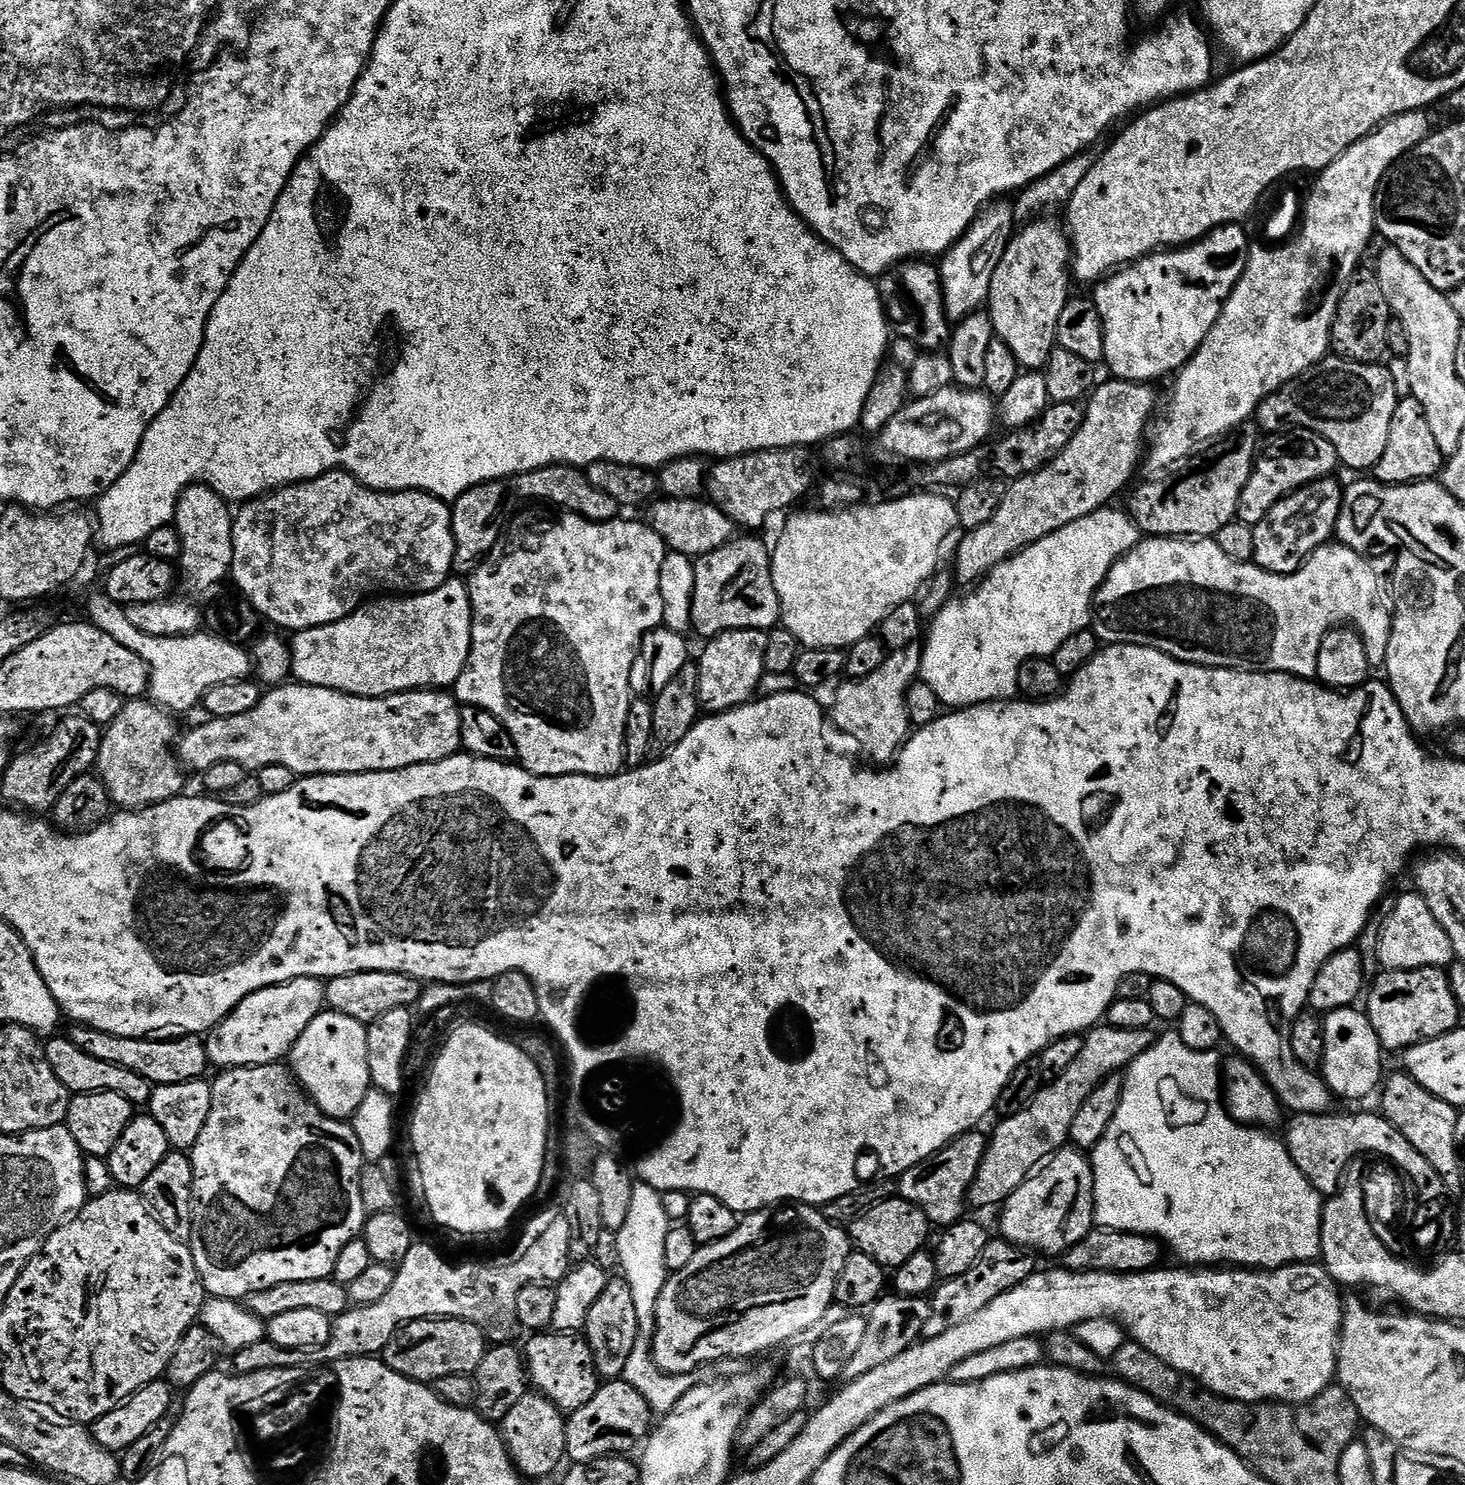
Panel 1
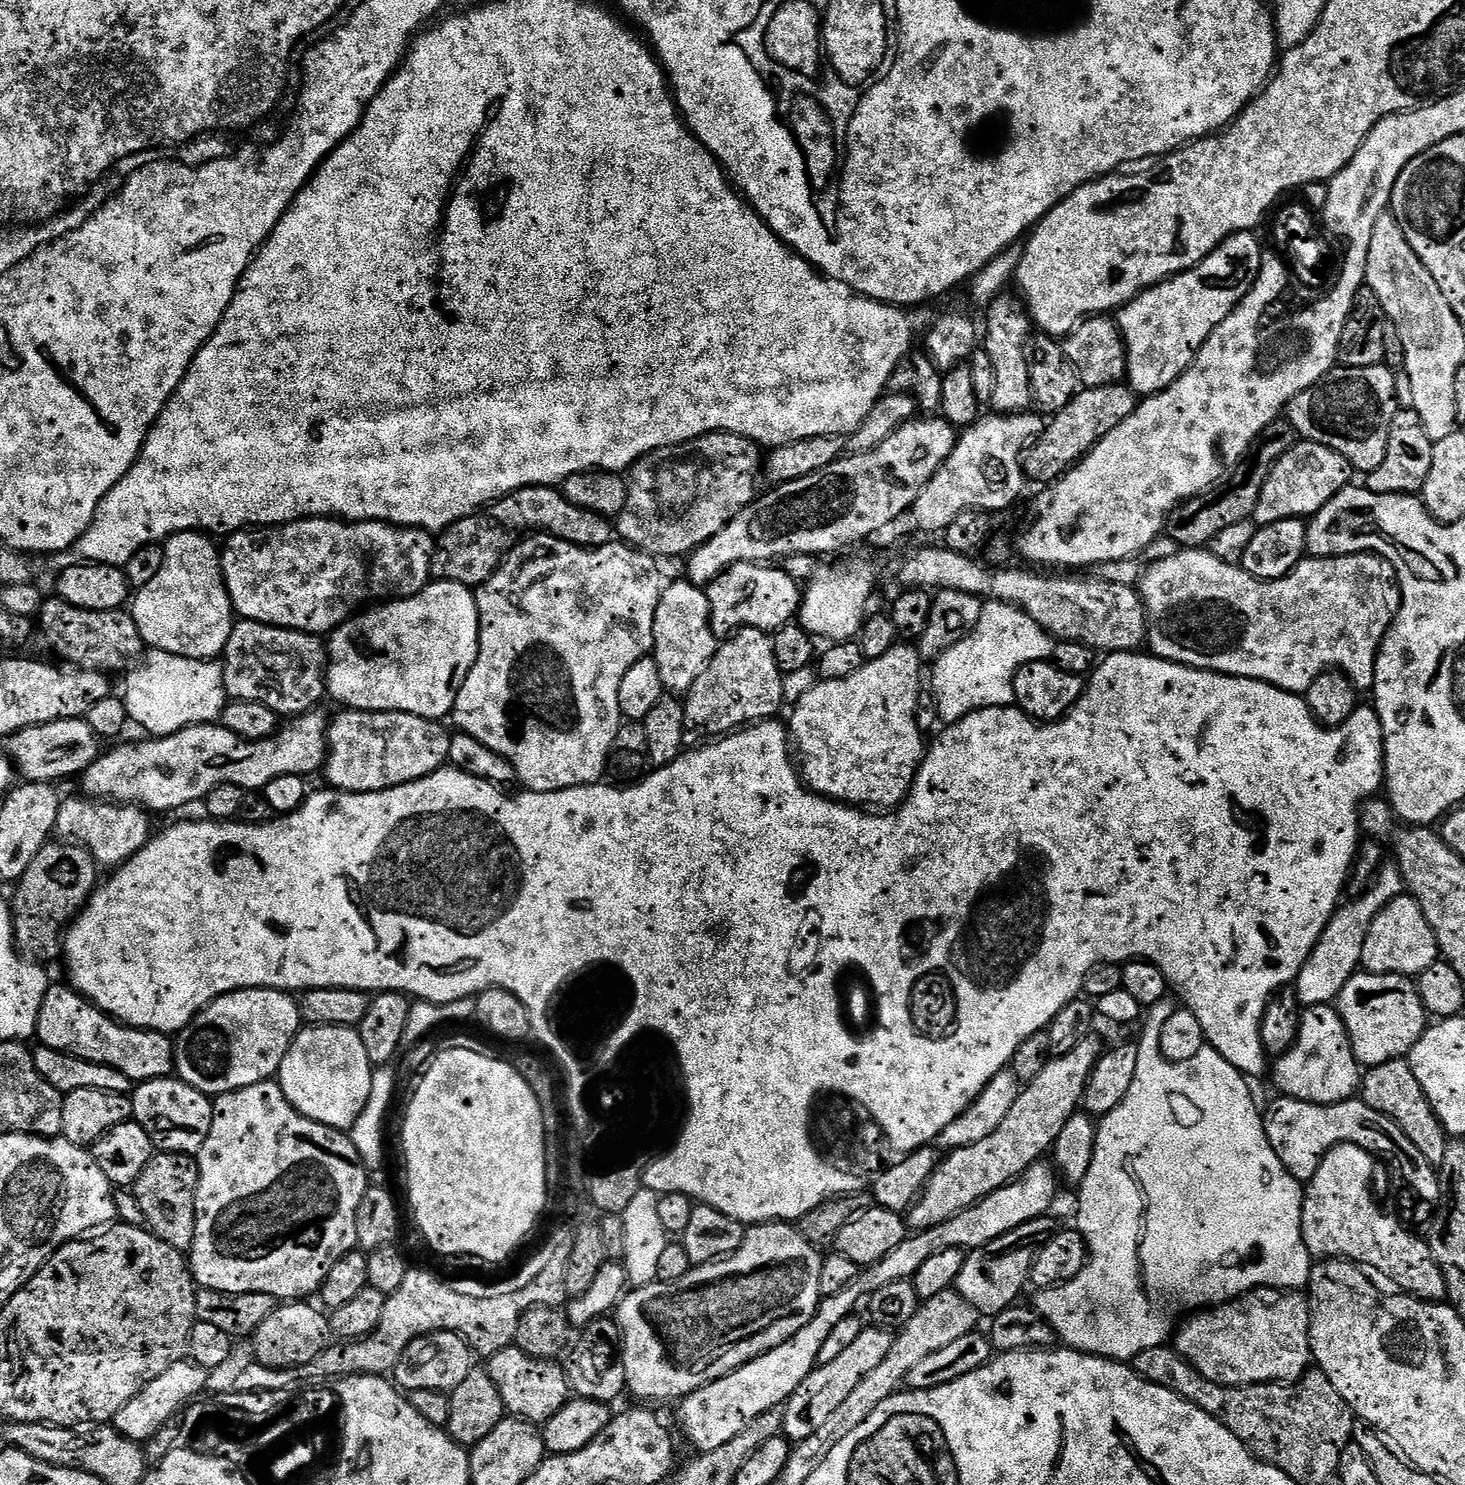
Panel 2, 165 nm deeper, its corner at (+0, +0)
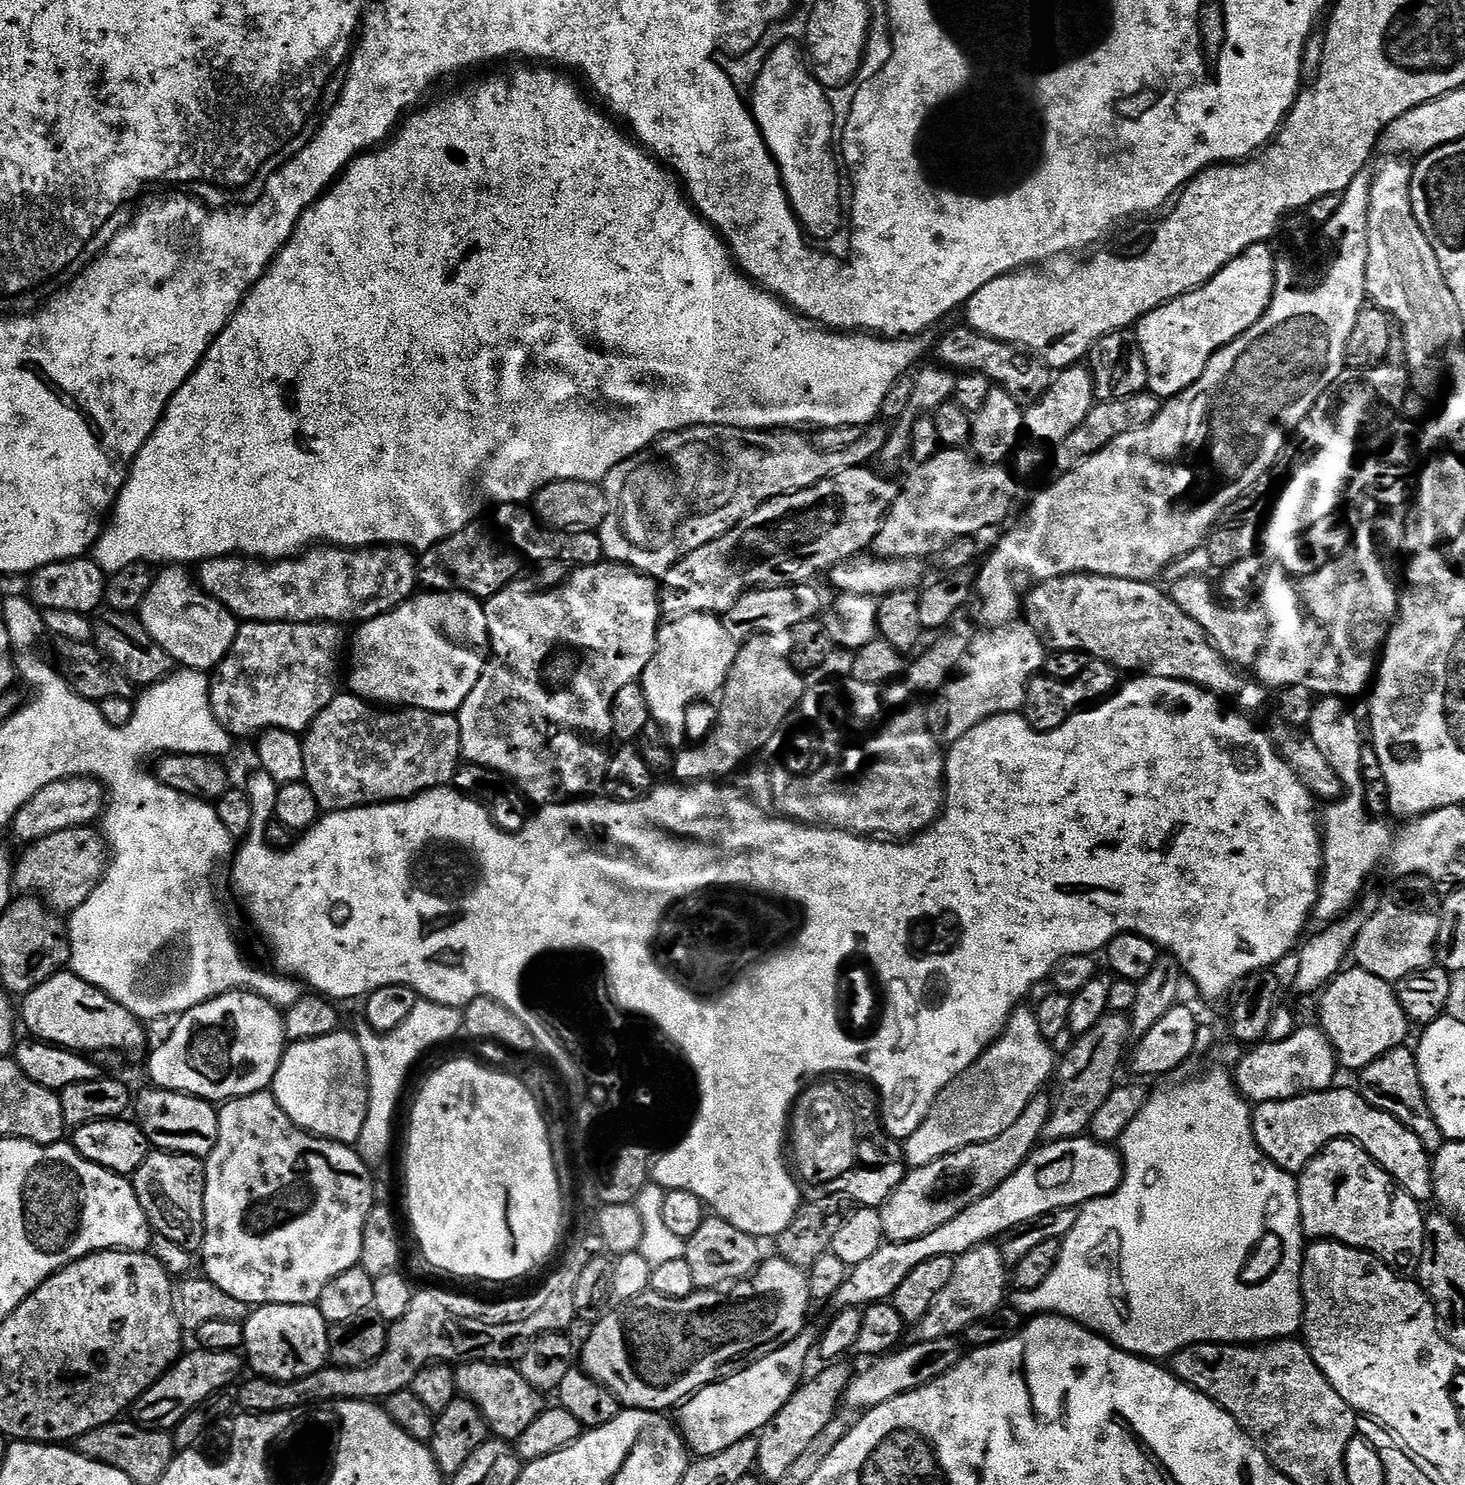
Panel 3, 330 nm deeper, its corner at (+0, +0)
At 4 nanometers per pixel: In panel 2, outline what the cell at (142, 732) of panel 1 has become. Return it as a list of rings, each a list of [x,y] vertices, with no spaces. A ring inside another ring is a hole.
[[[80,796],[74,797],[73,800],[61,799],[55,835],[68,842],[83,844],[101,869],[119,868],[131,856],[138,854],[138,850],[148,845],[154,827],[152,828],[153,817],[145,809],[134,804],[118,804]]]

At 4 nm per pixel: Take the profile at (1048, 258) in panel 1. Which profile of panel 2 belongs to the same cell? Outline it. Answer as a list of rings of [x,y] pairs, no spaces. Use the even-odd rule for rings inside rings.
[[[1001,294],[986,309],[988,321],[982,324],[982,347],[994,362],[994,394],[991,407],[1000,414],[1027,412],[1033,407],[1032,383],[1028,369],[1027,347],[1034,336],[1032,317],[1015,295]]]

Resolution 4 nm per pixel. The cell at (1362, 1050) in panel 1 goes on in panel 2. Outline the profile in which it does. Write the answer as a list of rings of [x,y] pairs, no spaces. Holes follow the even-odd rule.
[[[1310,1004],[1301,1011],[1298,1038],[1292,1049],[1275,1061],[1270,1076],[1276,1079],[1277,1093],[1291,1100],[1341,1104],[1359,1093],[1362,1065],[1354,1058],[1346,1026],[1332,1004]]]

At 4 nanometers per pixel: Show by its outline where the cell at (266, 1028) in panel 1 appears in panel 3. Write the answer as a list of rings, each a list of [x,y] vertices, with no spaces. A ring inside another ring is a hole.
[[[227,992],[194,1006],[173,1024],[176,1025],[168,1041],[158,1045],[148,1060],[148,1072],[155,1087],[185,1092],[213,1102],[237,1100],[239,1096],[271,1089],[272,1079],[284,1057],[286,1037],[281,1009],[266,1002],[266,998],[252,992]]]

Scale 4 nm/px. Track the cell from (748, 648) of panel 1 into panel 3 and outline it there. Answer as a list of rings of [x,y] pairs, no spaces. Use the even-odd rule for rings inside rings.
[[[753,638],[736,655],[734,666],[719,697],[720,713],[712,733],[697,748],[677,751],[671,775],[680,782],[720,782],[736,772],[755,752],[760,752],[772,739],[781,735],[788,715],[799,709],[806,691],[806,680],[791,659],[772,648],[768,638]]]

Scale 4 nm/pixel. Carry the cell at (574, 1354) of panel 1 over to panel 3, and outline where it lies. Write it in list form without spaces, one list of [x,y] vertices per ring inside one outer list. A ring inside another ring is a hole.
[[[473,1360],[464,1362],[455,1369],[456,1390],[463,1399],[474,1402],[488,1420],[493,1437],[509,1442],[520,1439],[522,1434],[542,1414],[546,1407],[541,1389],[526,1382],[524,1373],[511,1363],[493,1364],[490,1360]]]

